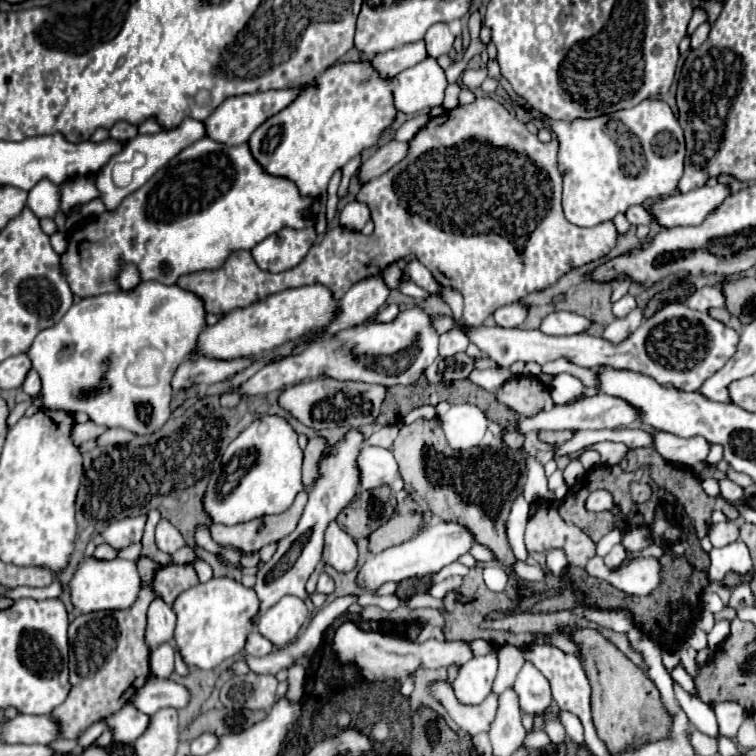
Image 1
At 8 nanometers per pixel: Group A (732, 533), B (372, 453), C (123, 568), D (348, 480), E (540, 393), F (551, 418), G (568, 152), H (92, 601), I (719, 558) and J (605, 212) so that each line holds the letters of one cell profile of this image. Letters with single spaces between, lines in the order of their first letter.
A
B
C H
D
E
F
G J
I

